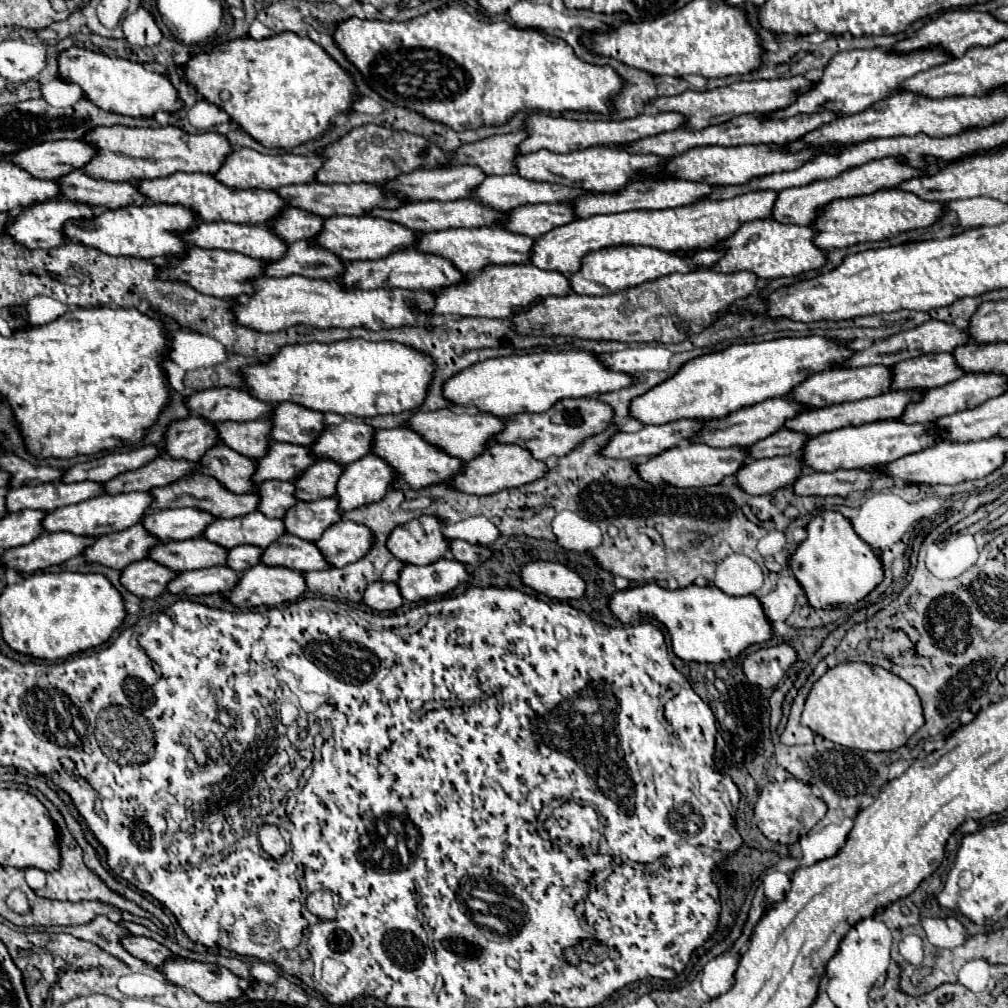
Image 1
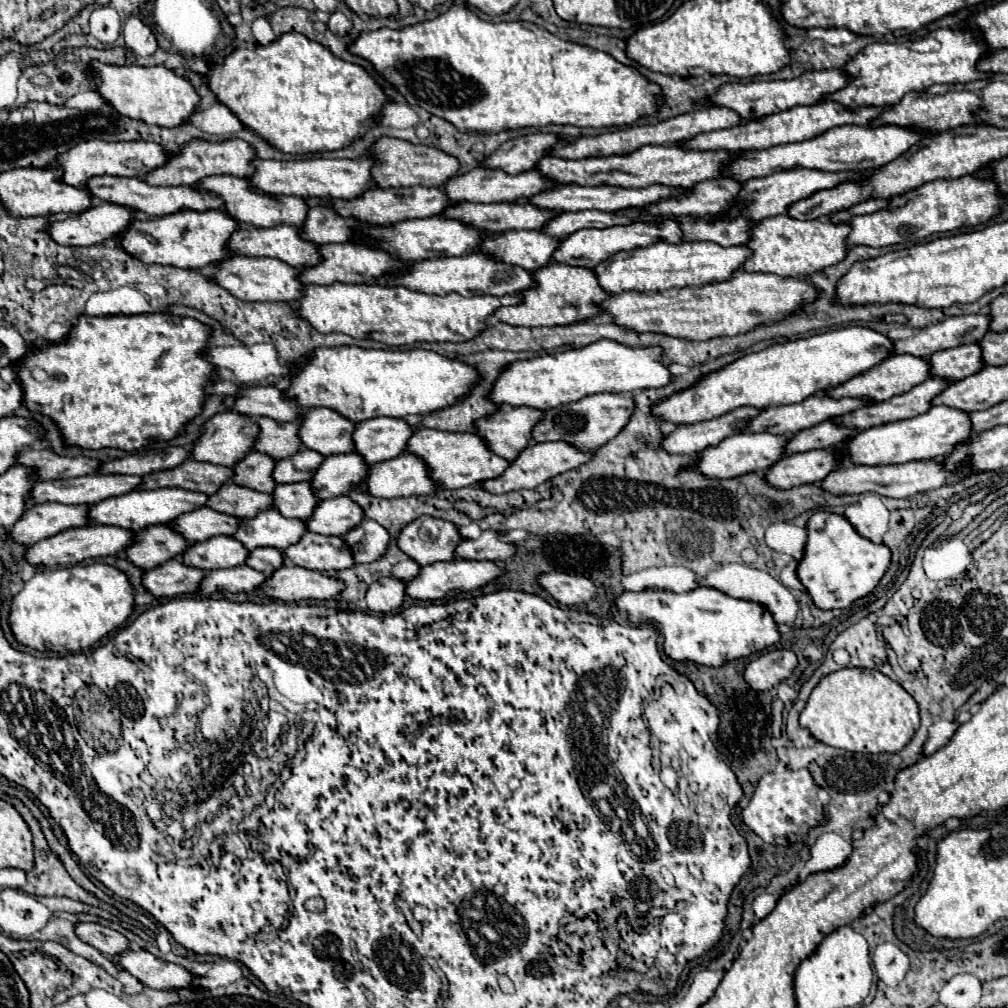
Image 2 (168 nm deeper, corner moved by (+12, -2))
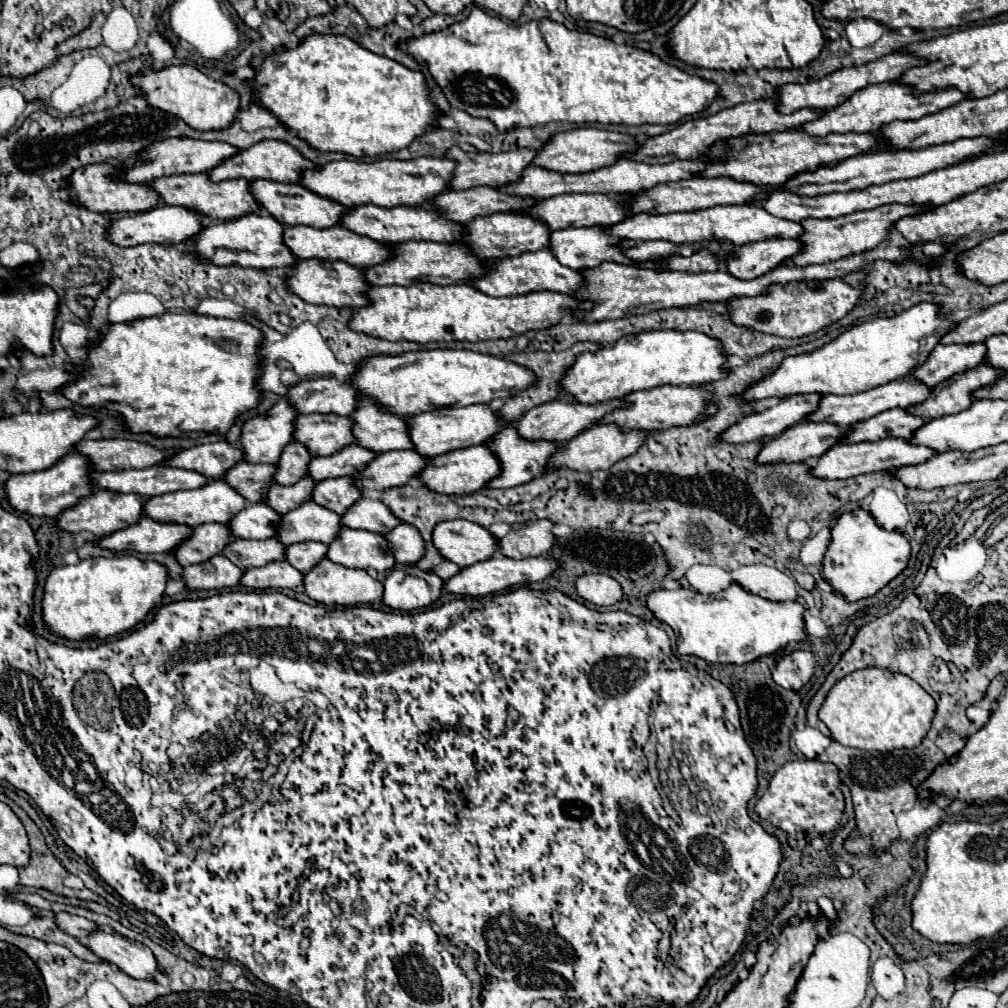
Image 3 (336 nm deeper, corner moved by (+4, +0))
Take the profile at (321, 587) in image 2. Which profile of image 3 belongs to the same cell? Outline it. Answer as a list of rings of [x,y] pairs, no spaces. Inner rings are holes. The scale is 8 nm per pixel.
[[[324,558],[320,564],[316,564],[304,578],[304,588],[306,594],[326,606],[354,606],[354,604],[372,604],[382,600],[384,586],[380,580],[372,578],[366,570],[360,568],[346,568],[336,562],[330,562]]]

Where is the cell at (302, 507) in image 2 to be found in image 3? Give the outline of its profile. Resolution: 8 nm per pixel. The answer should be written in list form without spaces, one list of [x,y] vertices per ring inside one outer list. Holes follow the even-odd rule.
[[[352,476],[330,478],[316,484],[312,500],[324,508],[330,508],[338,514],[344,514],[352,504],[362,498],[362,490],[356,486]]]

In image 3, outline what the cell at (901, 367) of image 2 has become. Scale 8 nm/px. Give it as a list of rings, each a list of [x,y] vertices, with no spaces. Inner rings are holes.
[[[984,342],[972,344],[938,344],[930,354],[924,366],[918,366],[912,376],[934,388],[936,384],[948,380],[954,374],[962,374],[964,370],[972,370],[984,364],[986,346]]]

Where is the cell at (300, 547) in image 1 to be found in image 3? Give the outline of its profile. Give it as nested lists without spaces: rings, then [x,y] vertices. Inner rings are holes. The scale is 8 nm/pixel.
[[[342,528],[340,538],[336,538],[328,548],[328,558],[336,564],[370,572],[384,572],[396,566],[382,534],[352,528]]]

